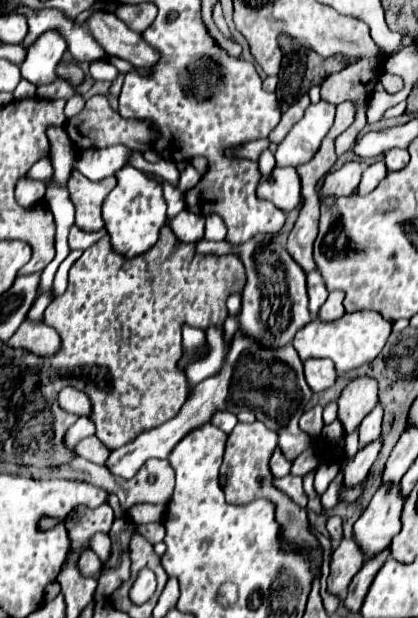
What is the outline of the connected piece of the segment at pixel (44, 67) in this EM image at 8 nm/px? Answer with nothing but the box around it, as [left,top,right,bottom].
[21,33,65,85]

